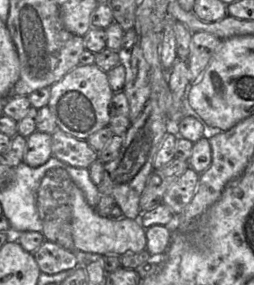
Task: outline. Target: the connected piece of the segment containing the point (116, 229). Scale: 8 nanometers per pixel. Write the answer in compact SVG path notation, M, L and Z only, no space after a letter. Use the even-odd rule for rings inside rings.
M71 182L70 199L75 250L104 256L108 254L136 253L146 249L146 229L139 219L130 219L124 216L120 219L112 219L109 216L101 216L96 208L88 204L84 192L74 182Z

